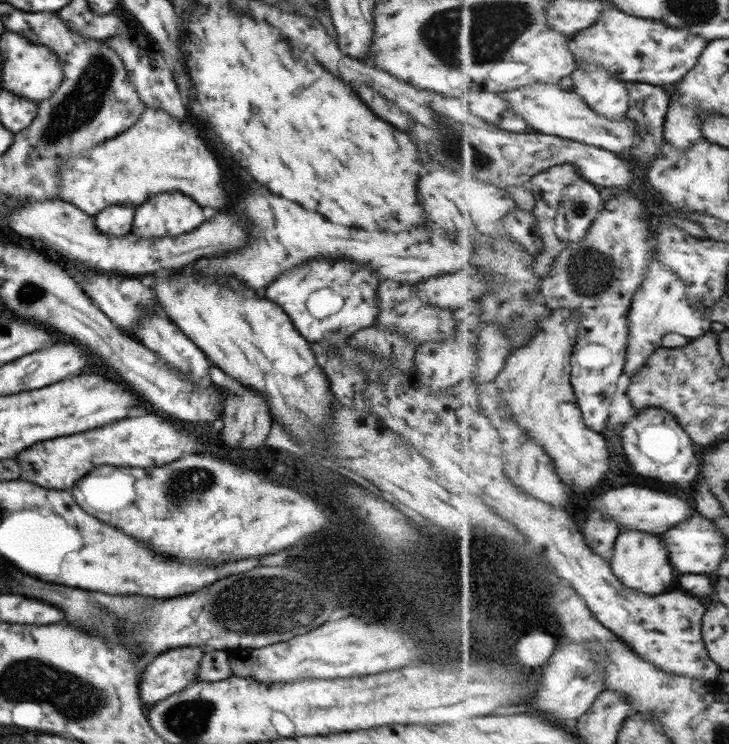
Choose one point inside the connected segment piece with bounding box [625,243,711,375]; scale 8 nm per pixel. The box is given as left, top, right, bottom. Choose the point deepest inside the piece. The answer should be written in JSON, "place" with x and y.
{"place":[661,306]}

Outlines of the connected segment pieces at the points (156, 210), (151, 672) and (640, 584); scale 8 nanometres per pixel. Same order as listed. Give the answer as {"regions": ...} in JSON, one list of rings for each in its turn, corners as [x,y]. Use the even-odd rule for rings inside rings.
{"regions":[[[[180,192],[154,194],[135,207],[130,233],[144,238],[179,236],[197,228],[205,218],[194,200]]],[[[183,646],[146,660],[139,673],[139,700],[153,705],[195,682],[195,670],[203,651],[202,646]]],[[[642,530],[623,531],[613,548],[614,555],[610,560],[615,576],[629,588],[645,594],[659,595],[668,592],[675,585],[675,569],[671,565],[669,551],[663,544],[661,536],[653,536]]]]}

